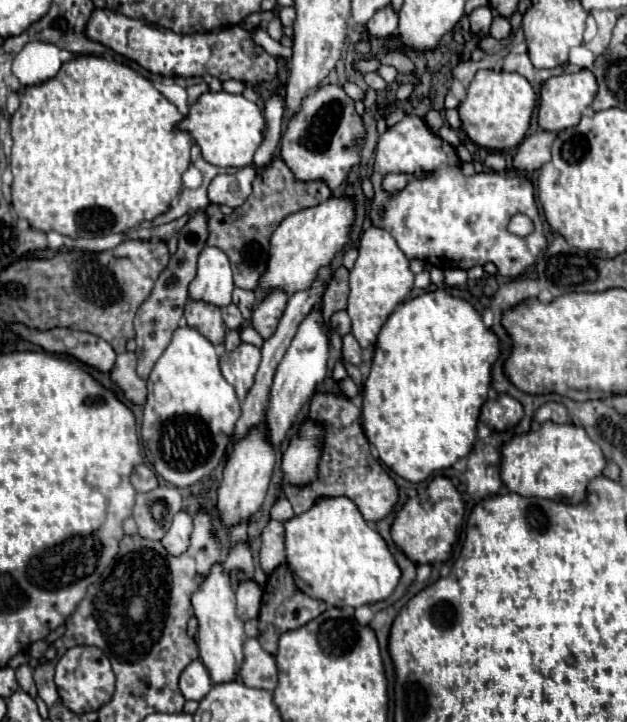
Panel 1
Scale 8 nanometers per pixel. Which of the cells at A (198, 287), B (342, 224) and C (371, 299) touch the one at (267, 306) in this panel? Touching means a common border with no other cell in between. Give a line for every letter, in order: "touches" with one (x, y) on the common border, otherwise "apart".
A: apart
B: touches (273, 291)
C: apart

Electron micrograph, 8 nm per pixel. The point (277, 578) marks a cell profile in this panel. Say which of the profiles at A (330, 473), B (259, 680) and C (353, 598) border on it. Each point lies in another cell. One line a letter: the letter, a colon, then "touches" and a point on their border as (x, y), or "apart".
A: apart
B: touches (263, 647)
C: touches (300, 589)

